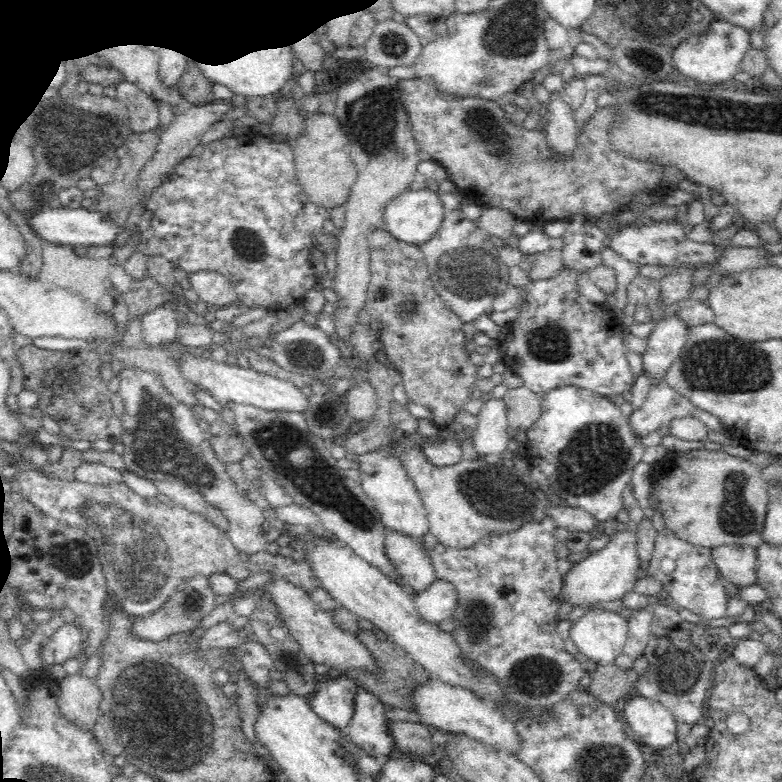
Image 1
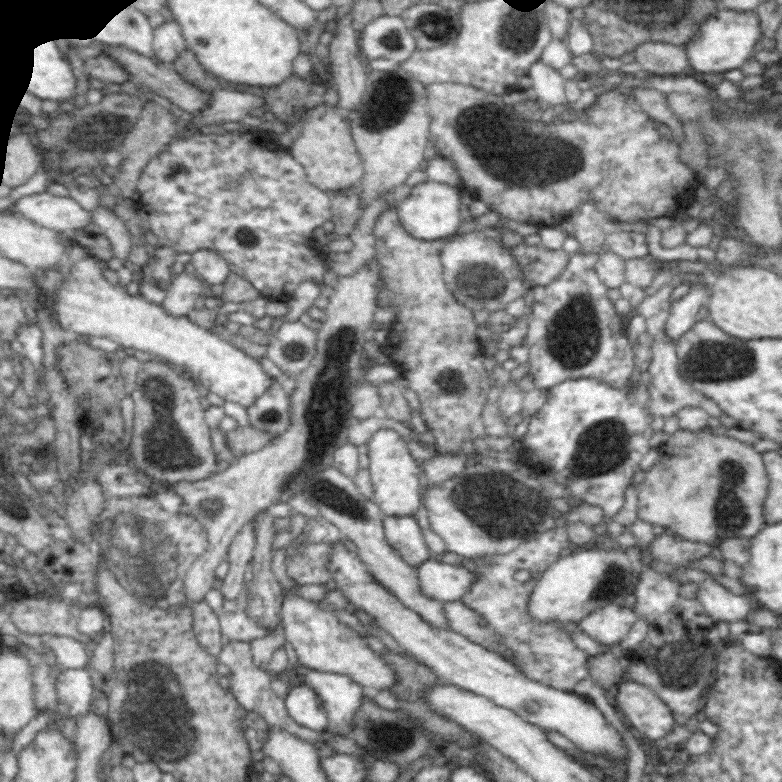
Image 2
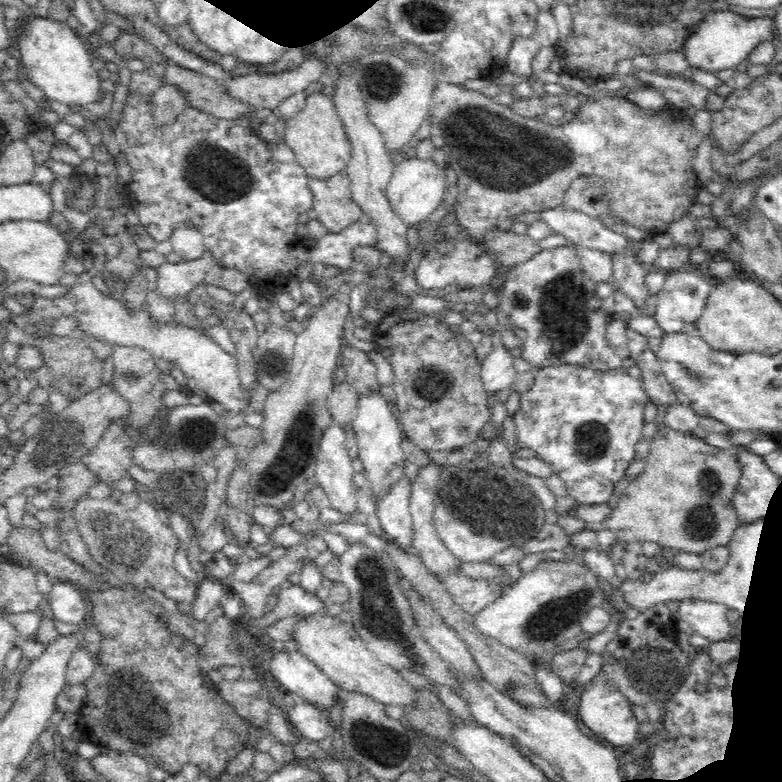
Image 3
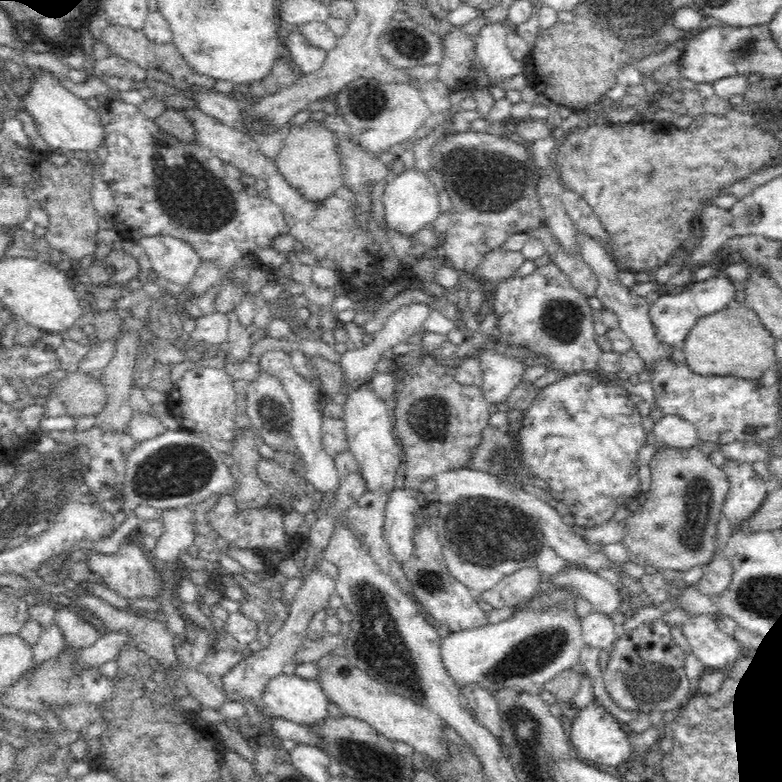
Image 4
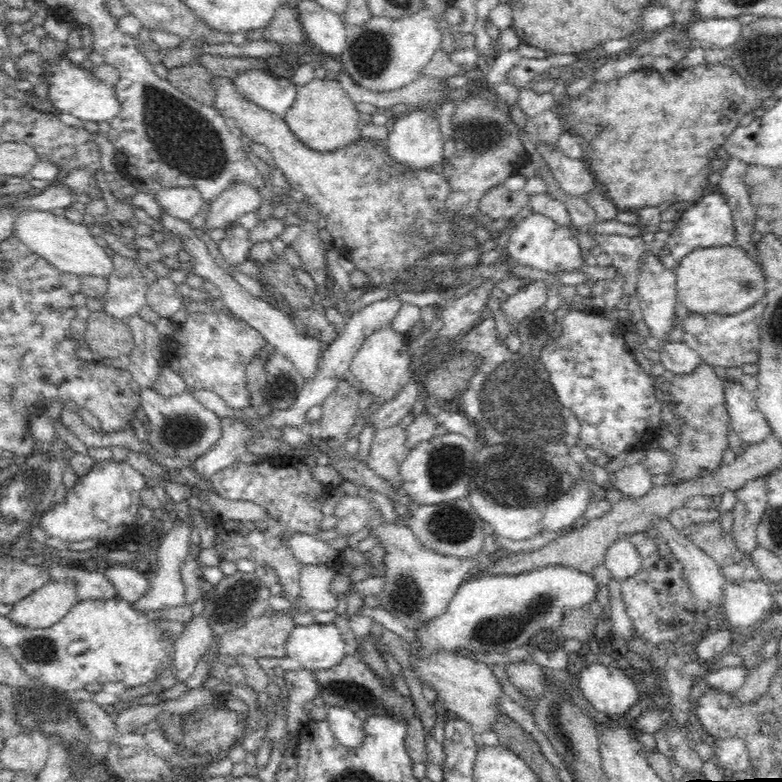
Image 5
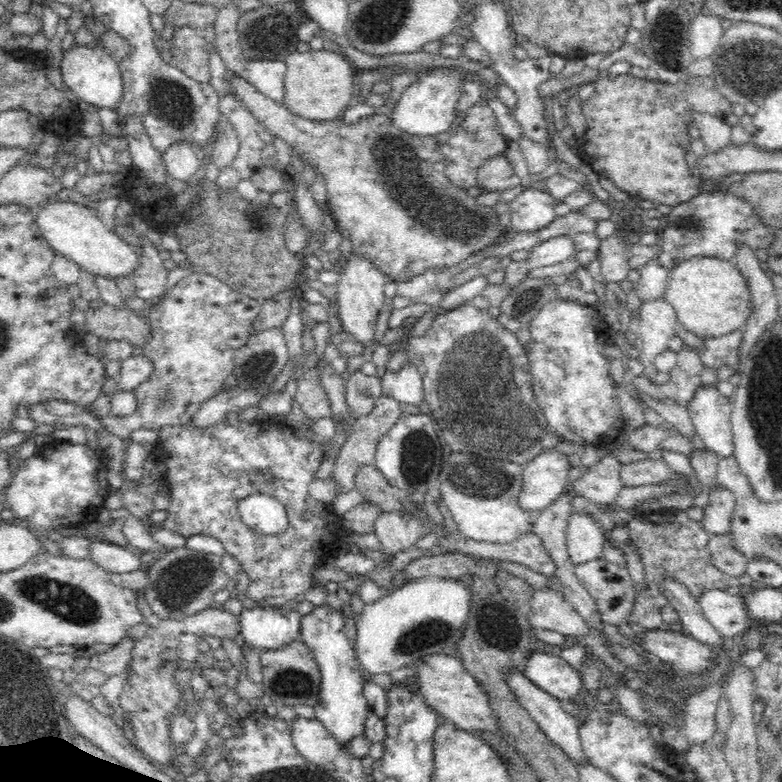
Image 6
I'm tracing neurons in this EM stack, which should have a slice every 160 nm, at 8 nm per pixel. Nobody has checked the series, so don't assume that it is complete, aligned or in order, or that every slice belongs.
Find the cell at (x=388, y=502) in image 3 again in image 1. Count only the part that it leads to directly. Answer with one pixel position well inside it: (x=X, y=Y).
(x=408, y=558)

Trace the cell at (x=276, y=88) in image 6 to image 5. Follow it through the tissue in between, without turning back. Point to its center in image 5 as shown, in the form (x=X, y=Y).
(x=272, y=93)

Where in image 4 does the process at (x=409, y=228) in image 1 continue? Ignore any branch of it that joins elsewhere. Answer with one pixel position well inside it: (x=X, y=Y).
(x=410, y=201)

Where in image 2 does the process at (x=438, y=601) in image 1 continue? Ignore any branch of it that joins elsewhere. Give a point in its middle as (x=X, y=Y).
(x=446, y=583)

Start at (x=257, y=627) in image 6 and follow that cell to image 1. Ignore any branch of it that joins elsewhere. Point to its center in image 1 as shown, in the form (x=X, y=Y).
(x=369, y=729)

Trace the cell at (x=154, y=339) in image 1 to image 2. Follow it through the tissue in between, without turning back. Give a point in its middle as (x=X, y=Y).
(x=180, y=299)

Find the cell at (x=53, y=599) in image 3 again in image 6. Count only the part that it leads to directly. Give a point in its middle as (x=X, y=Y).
(x=114, y=558)

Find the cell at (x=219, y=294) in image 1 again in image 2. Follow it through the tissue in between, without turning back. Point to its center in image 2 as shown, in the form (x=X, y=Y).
(x=213, y=268)

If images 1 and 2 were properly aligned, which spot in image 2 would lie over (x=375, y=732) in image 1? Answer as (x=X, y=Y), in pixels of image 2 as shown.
(x=350, y=724)

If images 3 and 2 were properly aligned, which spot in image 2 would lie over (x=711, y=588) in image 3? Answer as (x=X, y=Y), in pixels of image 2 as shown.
(x=737, y=575)

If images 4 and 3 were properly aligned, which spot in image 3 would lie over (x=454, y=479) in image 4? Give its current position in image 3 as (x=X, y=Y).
(x=460, y=452)

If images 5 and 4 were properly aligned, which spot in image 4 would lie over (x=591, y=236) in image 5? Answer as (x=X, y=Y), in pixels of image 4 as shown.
(x=595, y=292)

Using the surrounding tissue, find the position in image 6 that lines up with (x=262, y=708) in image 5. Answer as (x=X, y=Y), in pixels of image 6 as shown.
(x=213, y=693)

